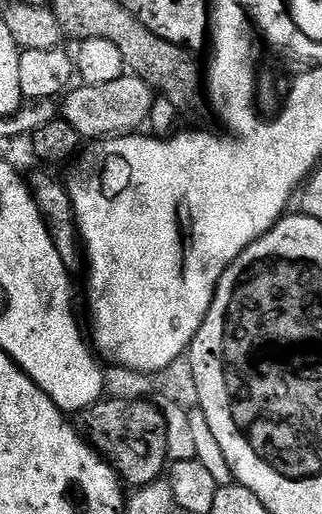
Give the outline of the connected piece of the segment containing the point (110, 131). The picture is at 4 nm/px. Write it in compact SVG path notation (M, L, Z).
M125 75L113 79L111 83L102 83L101 85L80 83L71 91L63 94L62 120L70 123L70 127L74 127L74 131L78 131L80 138L87 139L92 143L103 141L109 137L126 137L147 126L153 100L153 89L141 77Z

